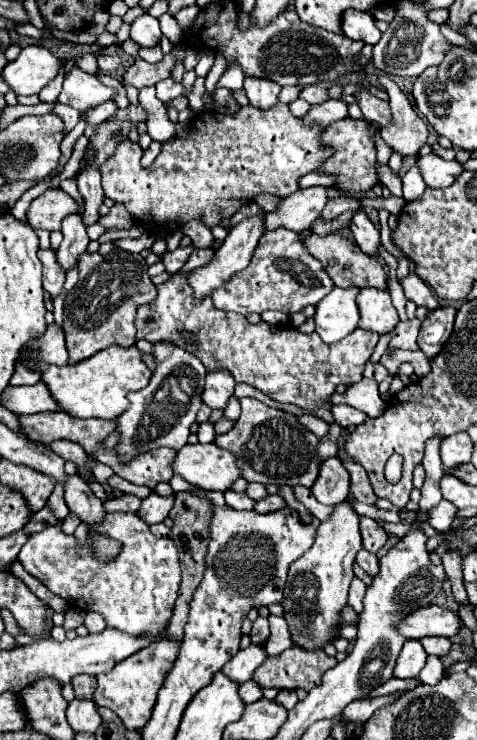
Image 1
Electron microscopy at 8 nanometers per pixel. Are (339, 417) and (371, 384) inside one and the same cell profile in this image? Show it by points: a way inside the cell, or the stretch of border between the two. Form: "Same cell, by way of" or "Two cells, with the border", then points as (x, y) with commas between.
Two cells, with the border (331, 406), (337, 404), (350, 405), (350, 407), (355, 407), (356, 409), (359, 409), (360, 411), (366, 413), (366, 415), (368, 415), (369, 418)

